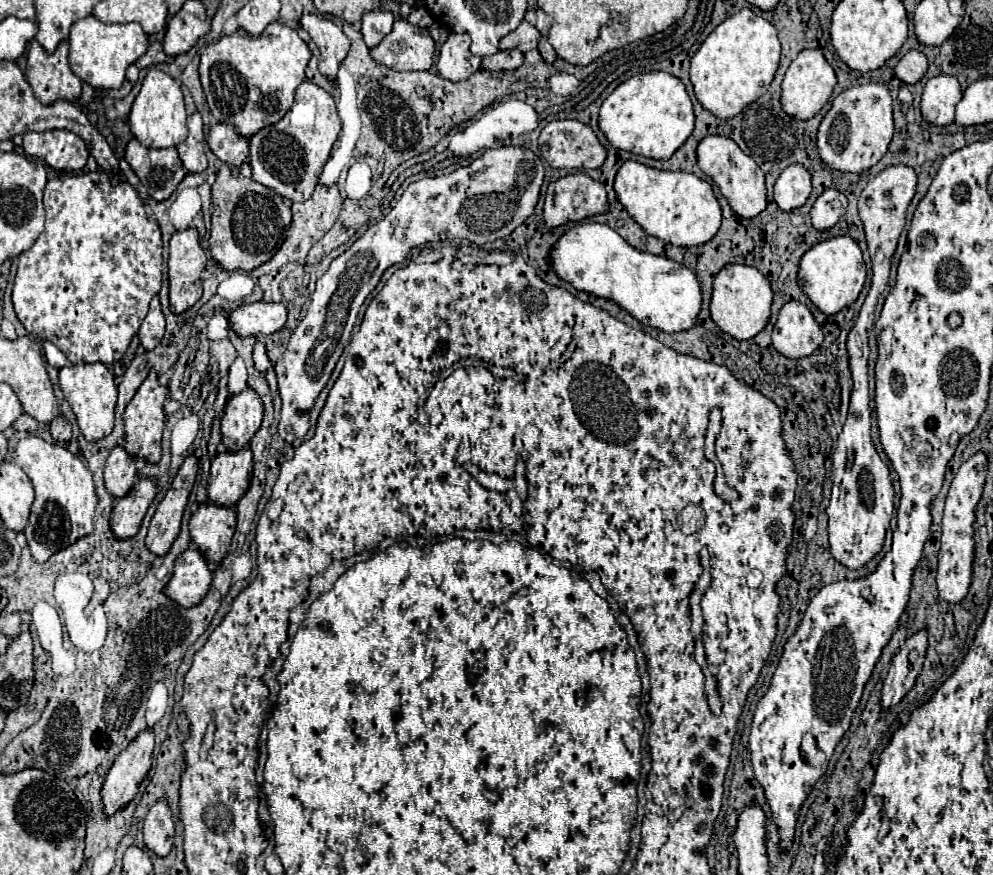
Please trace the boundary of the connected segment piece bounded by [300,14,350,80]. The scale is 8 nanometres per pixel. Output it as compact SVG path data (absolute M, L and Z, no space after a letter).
M304 14L300 18L300 26L310 34L312 42L318 44L320 48L320 62L318 62L320 72L328 80L336 80L338 68L344 56L348 56L350 40L344 36L340 26L316 14Z

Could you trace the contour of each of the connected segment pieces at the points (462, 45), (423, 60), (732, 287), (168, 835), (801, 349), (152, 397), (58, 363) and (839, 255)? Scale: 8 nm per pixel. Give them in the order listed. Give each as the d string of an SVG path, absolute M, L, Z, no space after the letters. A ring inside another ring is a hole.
M450 32L440 48L436 68L442 78L450 82L462 82L480 70L480 62L482 58L470 52L470 36L466 32Z
M396 20L392 32L370 50L370 56L392 70L428 70L434 62L436 44L428 30L412 26L406 20Z
M728 264L718 272L714 280L710 316L718 324L718 328L730 334L732 338L750 340L756 334L760 334L770 320L770 306L772 306L770 282L756 268L744 264Z
M156 802L144 820L144 842L158 856L168 856L174 842L174 818L166 802Z
M796 300L786 302L772 332L774 348L788 358L804 358L814 354L822 342L824 334L808 306Z
M150 370L144 384L138 388L132 402L126 406L124 412L124 426L126 426L126 438L124 438L124 450L134 458L144 458L150 464L156 464L160 460L160 440L164 430L164 400L168 390L158 384L156 372Z
M44 342L44 354L46 354L46 360L48 364L52 364L54 368L64 368L64 366L72 366L72 362L52 344L52 342Z
M836 236L818 242L802 256L798 284L806 292L806 296L828 316L850 306L858 298L864 280L866 280L866 266L864 266L862 250L858 242L850 236Z

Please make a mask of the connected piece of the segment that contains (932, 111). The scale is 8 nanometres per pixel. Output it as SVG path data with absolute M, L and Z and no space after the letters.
M934 76L922 92L922 118L936 126L948 126L954 122L954 106L960 100L962 88L954 76Z

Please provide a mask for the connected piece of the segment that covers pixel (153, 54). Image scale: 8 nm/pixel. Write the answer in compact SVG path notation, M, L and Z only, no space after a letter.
M154 42L154 44L150 44L150 48L146 50L146 54L136 60L136 66L138 66L138 68L148 68L148 66L160 64L160 62L172 62L172 58L164 54L160 42Z

